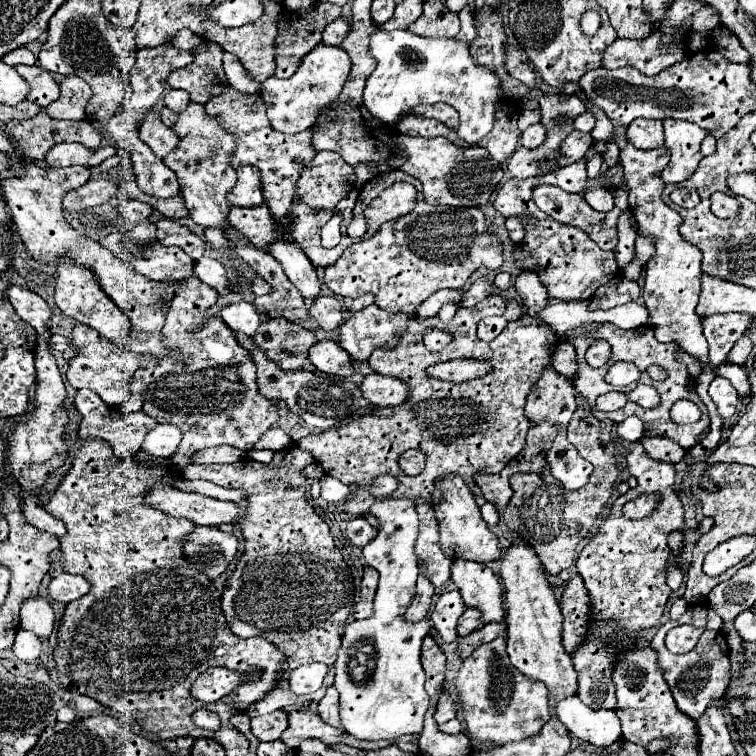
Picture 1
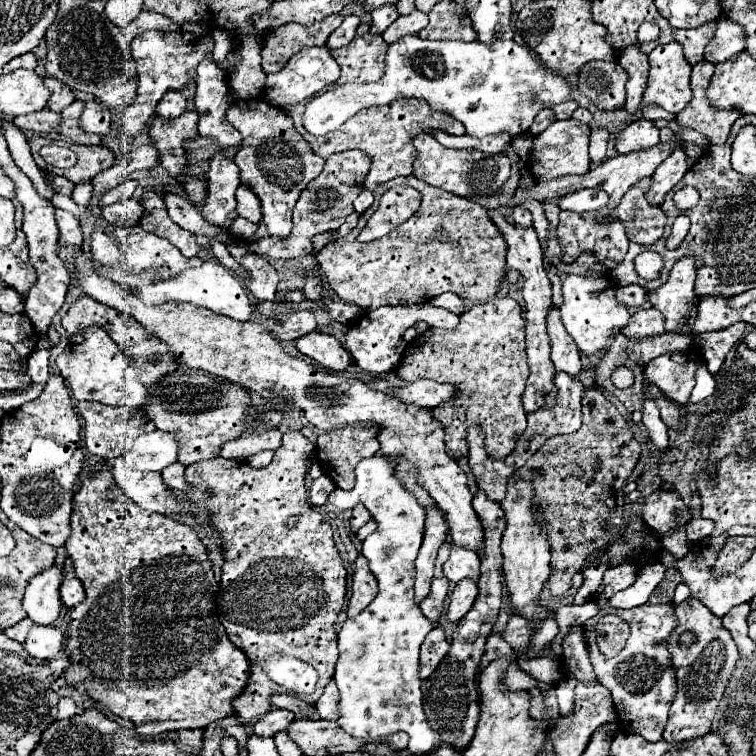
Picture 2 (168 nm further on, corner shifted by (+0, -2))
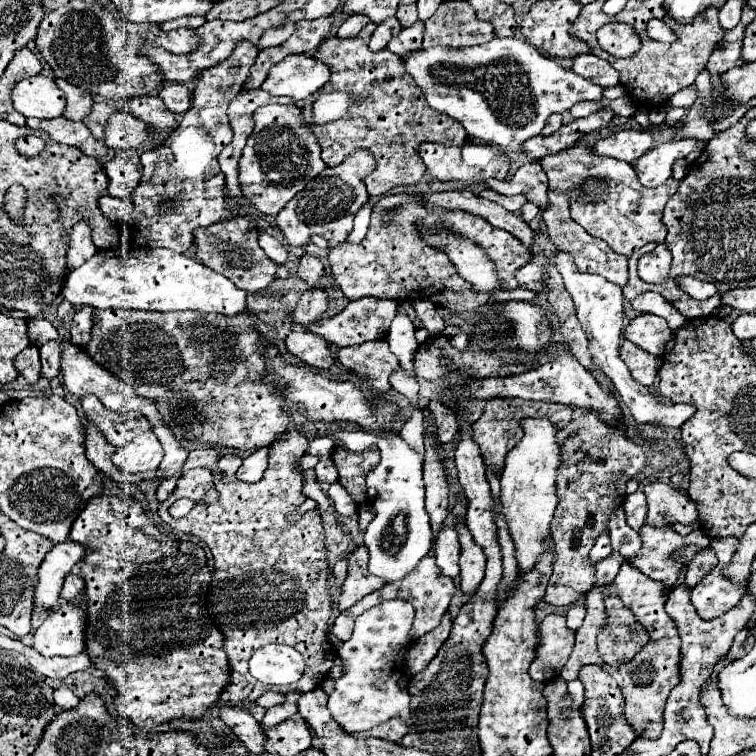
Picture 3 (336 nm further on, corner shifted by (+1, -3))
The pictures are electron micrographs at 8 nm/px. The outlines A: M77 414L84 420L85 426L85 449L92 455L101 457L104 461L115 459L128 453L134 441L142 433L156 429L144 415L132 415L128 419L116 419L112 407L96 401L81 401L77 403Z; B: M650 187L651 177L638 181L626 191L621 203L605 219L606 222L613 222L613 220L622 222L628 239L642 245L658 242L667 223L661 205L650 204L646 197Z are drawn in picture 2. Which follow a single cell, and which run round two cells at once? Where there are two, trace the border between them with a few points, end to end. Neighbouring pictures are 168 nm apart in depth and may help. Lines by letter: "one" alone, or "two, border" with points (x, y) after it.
A: one
B: one

